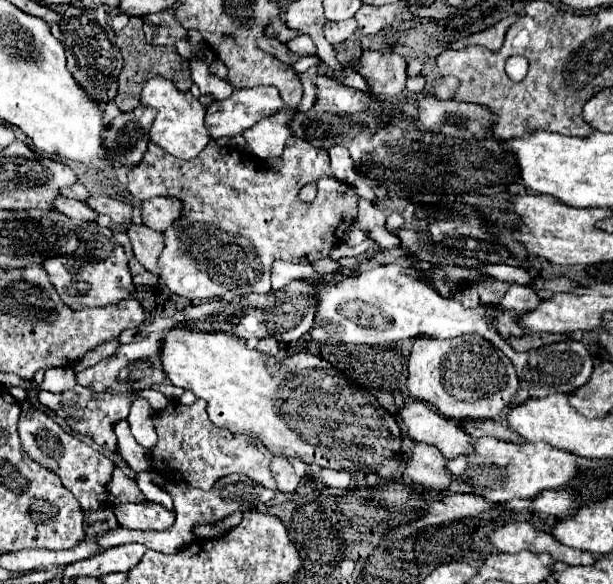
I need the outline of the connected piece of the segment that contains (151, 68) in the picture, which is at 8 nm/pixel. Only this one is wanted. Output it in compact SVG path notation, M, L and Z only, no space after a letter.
M130 17L130 23L122 31L118 31L116 45L120 47L124 57L124 67L118 77L118 93L114 97L120 111L132 111L140 105L140 91L144 89L144 83L152 77L164 77L164 79L168 77L178 87L178 91L190 91L190 87L194 85L190 77L190 63L178 55L174 45L158 47L158 45L146 43L144 31L142 31L142 19Z

